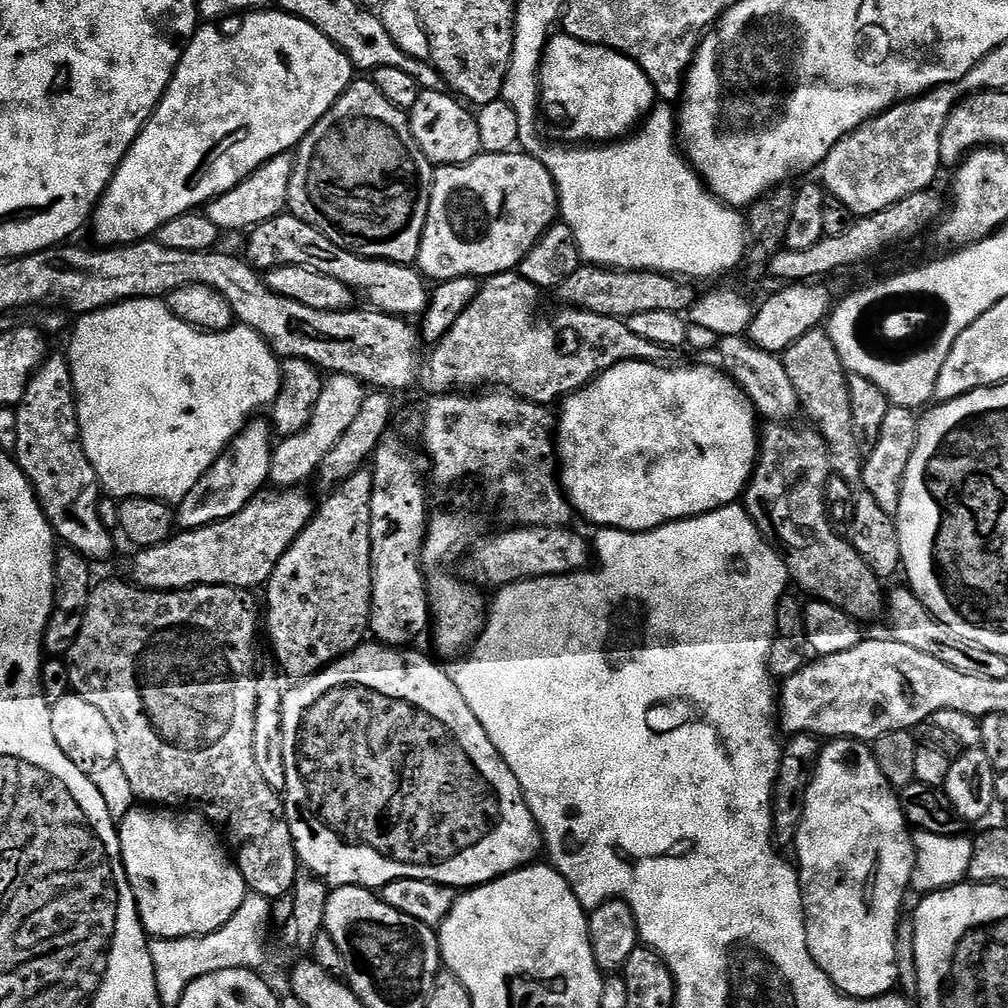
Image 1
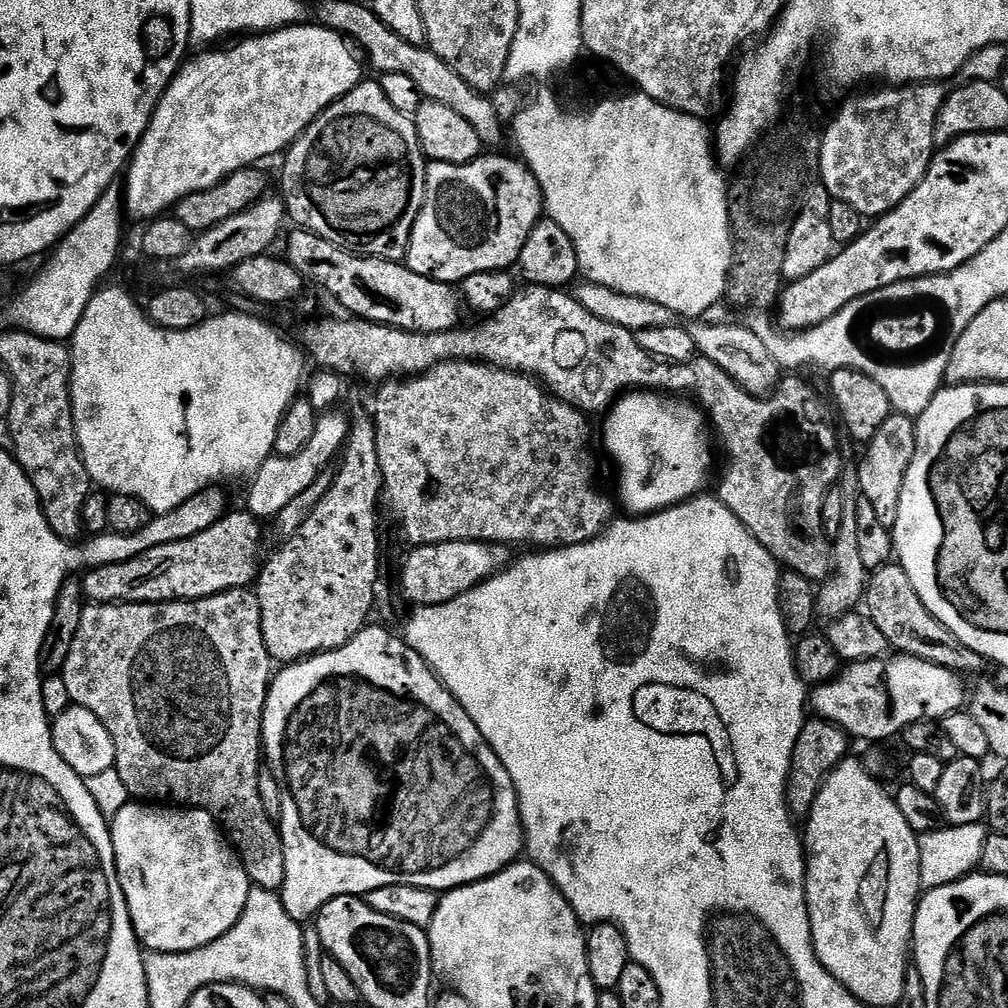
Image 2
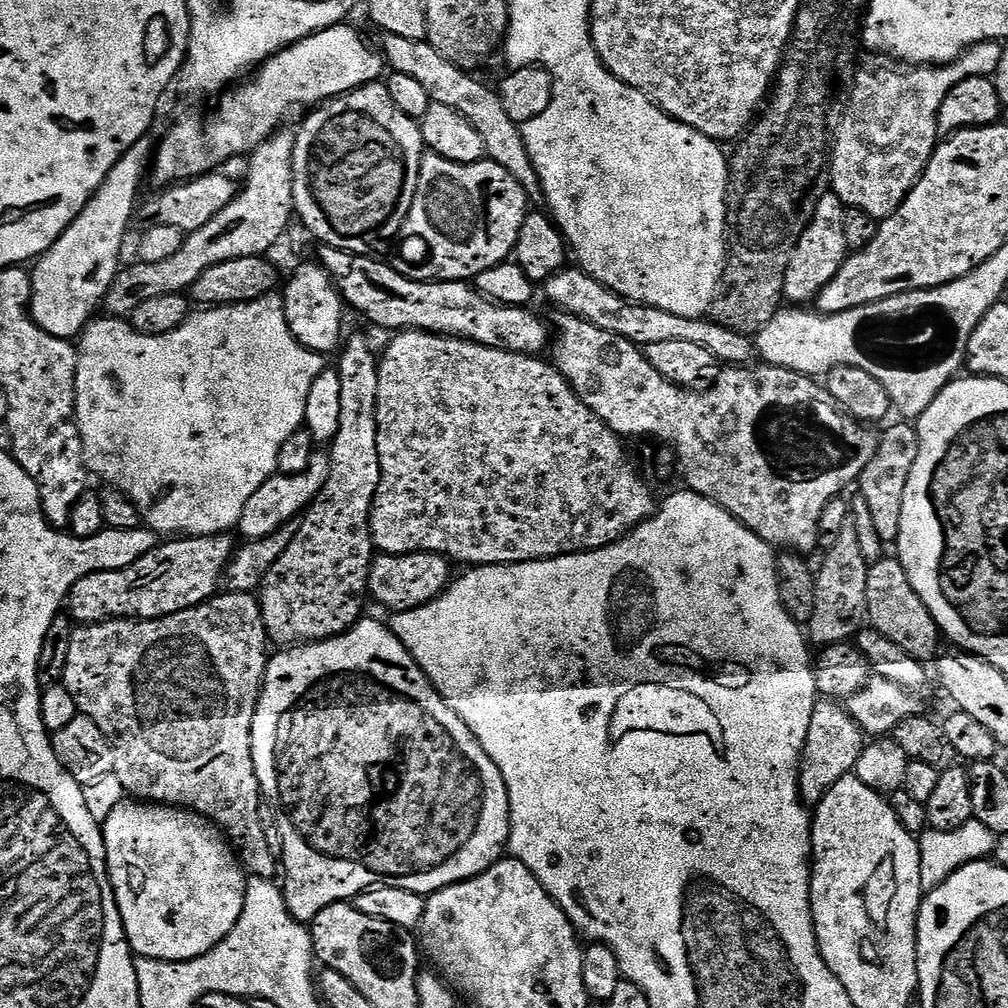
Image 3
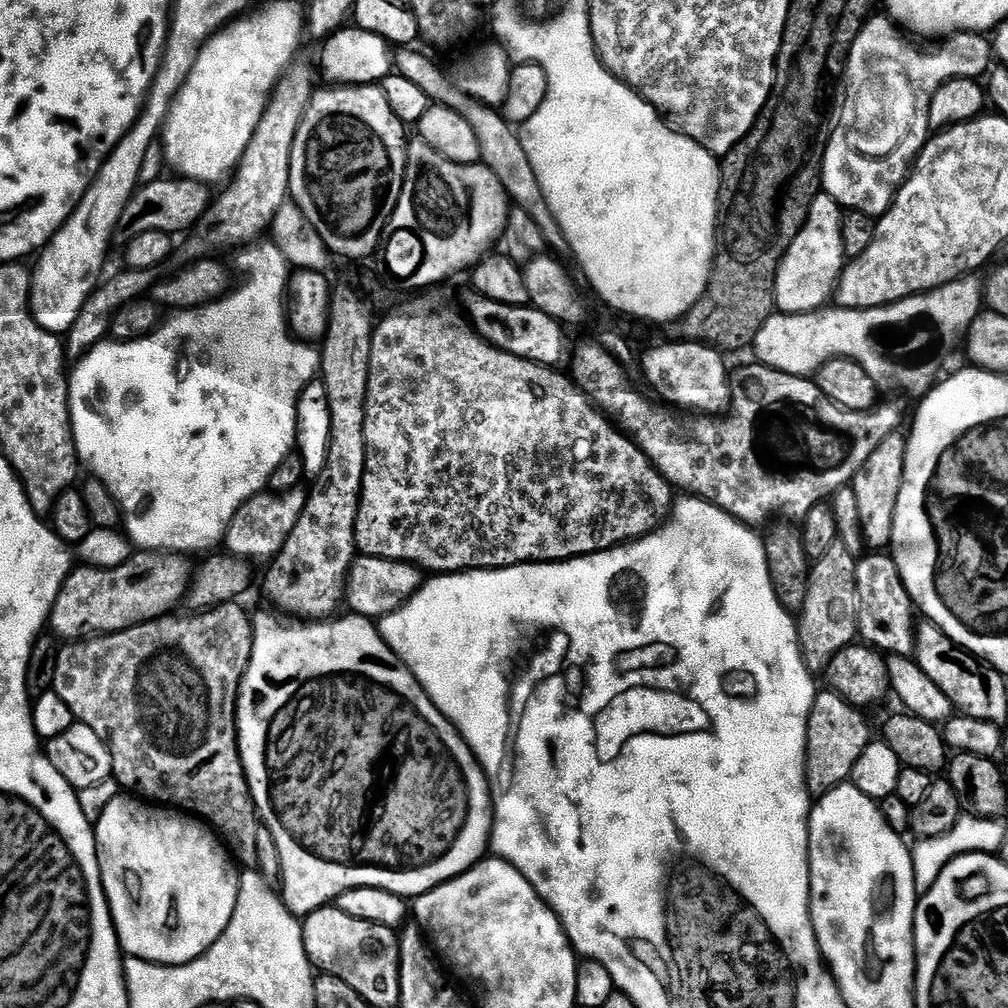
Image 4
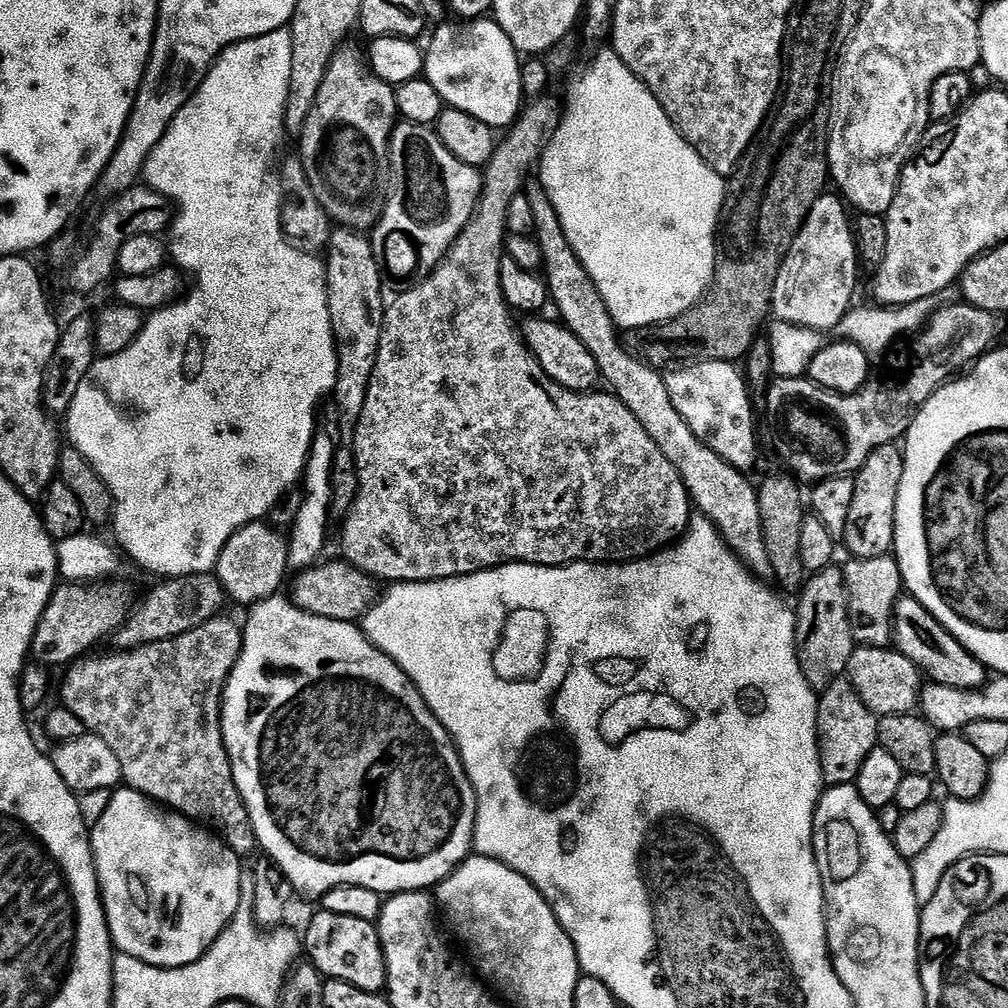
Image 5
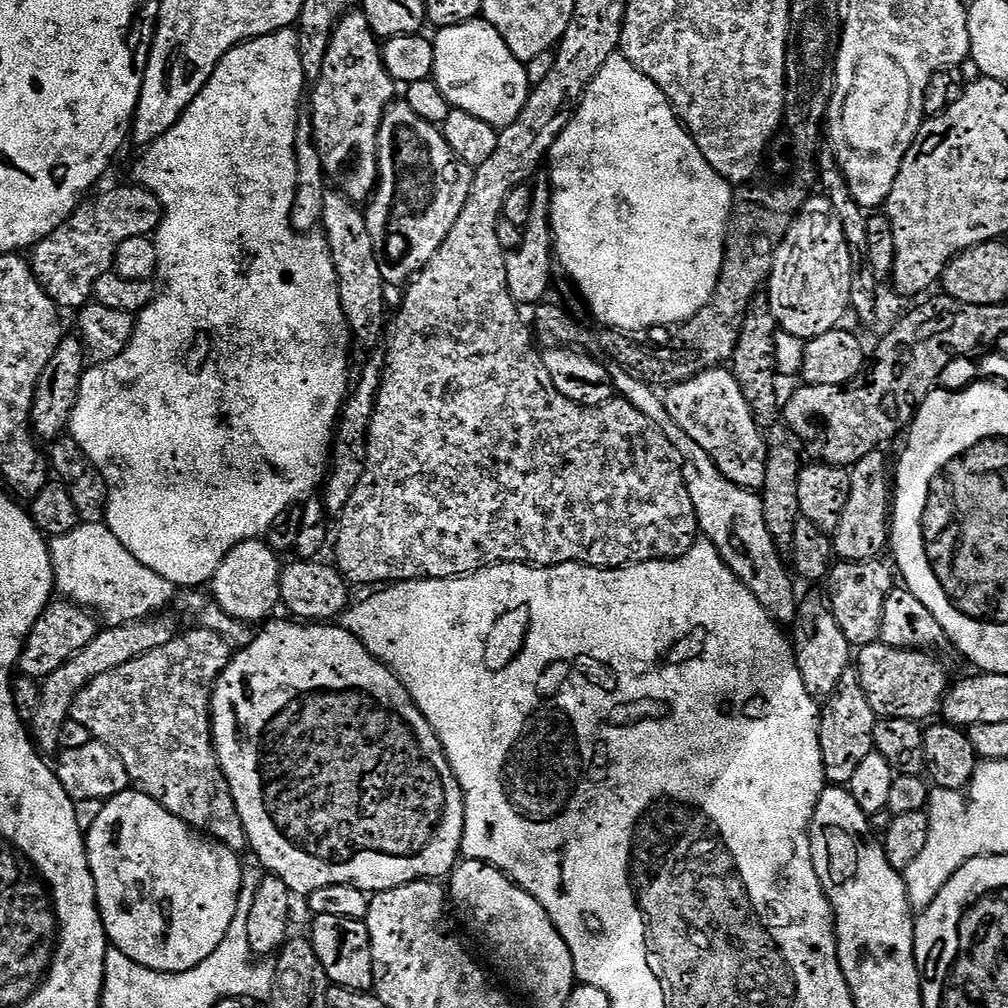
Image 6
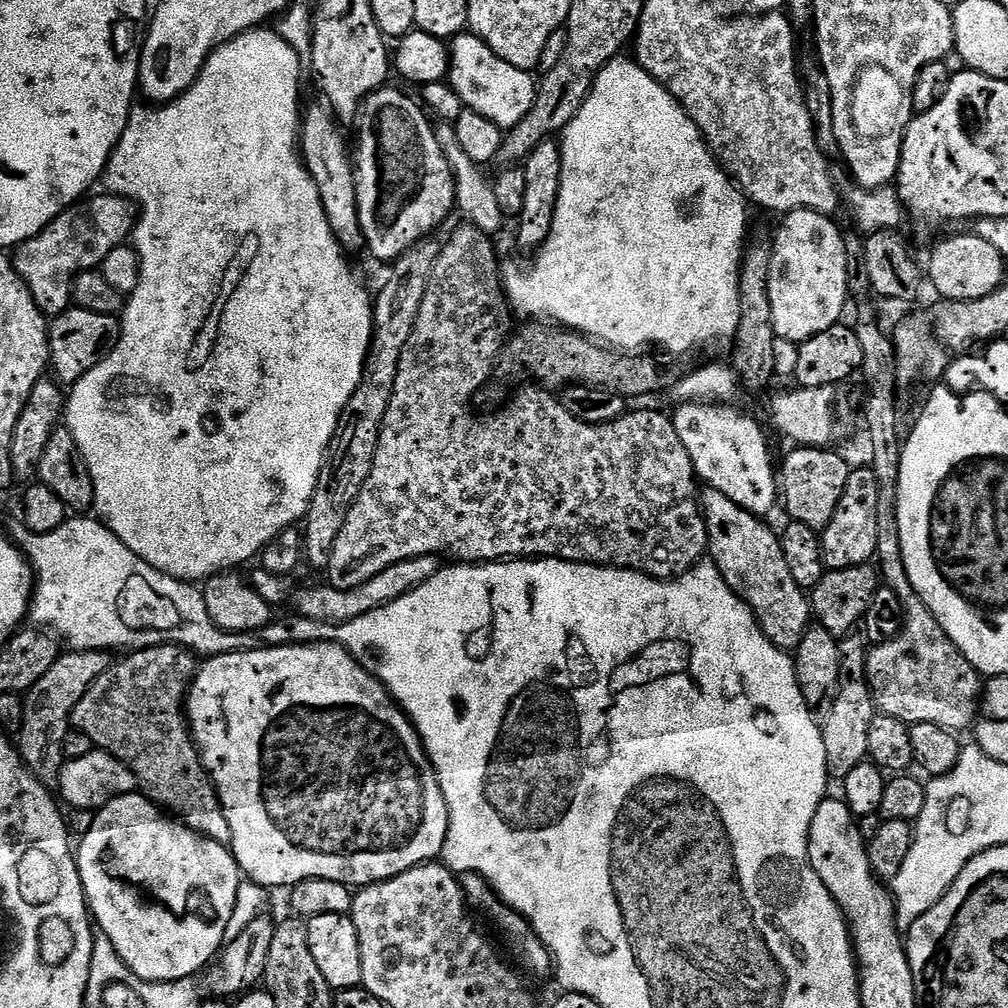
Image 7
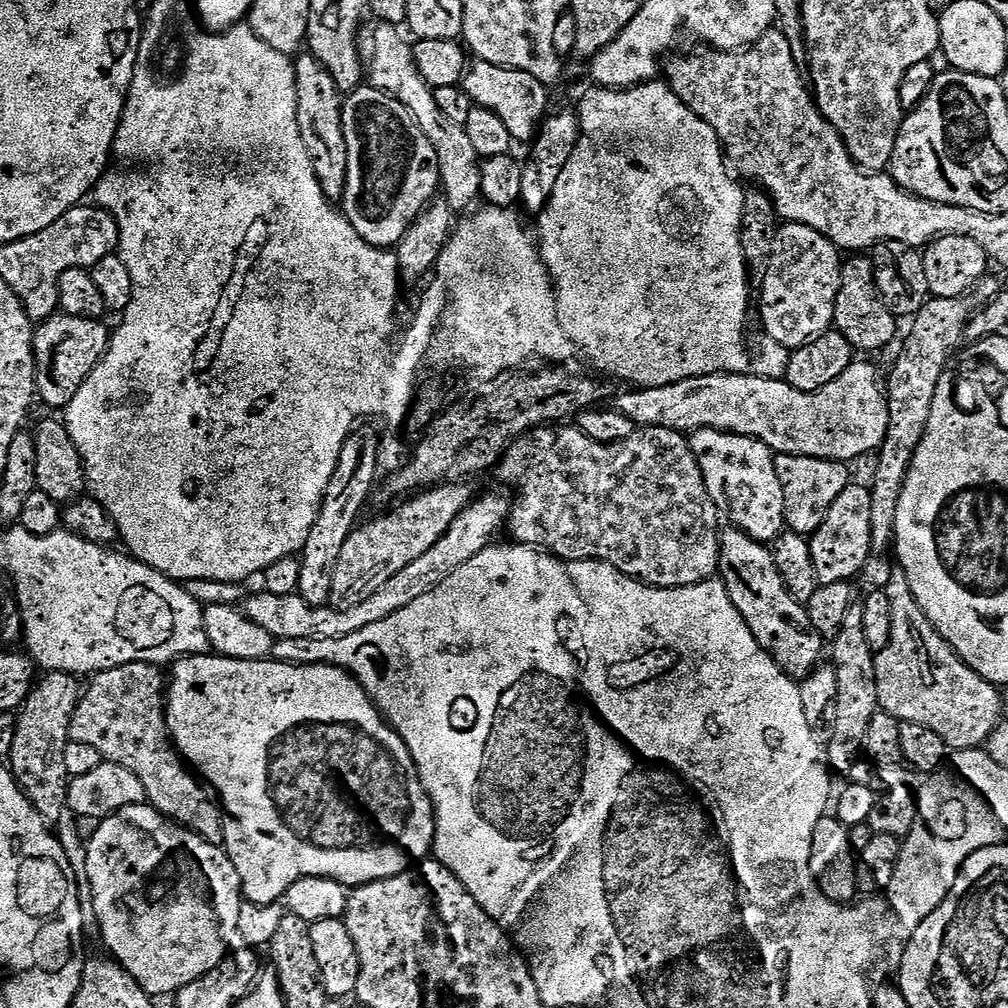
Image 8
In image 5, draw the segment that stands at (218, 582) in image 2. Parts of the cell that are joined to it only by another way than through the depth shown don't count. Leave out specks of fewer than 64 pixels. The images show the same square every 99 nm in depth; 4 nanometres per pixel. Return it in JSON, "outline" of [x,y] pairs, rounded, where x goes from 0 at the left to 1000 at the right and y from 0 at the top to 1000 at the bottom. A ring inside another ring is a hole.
{"outline":[[[63,577],[52,589],[32,634],[31,650],[45,660],[63,659],[86,652],[98,635],[110,632],[122,621],[133,603],[131,591],[123,579],[111,577]]]}

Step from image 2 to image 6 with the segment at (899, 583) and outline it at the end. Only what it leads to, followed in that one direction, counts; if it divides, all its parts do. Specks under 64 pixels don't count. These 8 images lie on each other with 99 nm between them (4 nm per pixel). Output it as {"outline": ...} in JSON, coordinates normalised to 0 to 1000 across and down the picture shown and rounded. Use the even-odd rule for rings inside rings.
{"outline":[[[873,554],[859,558],[833,556],[826,559],[825,566],[821,569],[819,594],[825,601],[827,613],[831,613],[831,621],[835,621],[835,629],[839,629],[839,637],[846,644],[852,645],[873,634],[875,600],[879,597],[879,589],[883,589],[887,581],[886,561],[876,560],[877,558]]]}

